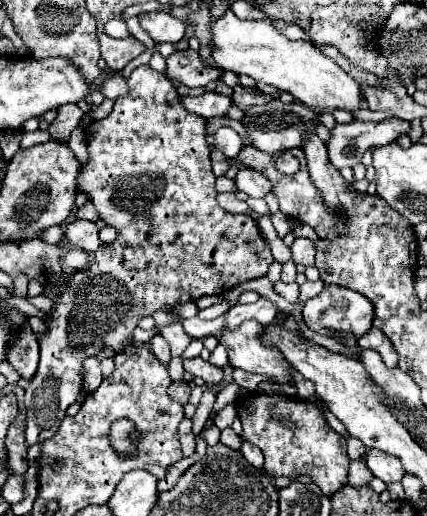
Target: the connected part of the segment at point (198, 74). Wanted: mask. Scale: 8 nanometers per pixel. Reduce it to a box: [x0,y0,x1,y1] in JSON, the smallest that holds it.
[166,50,220,88]

